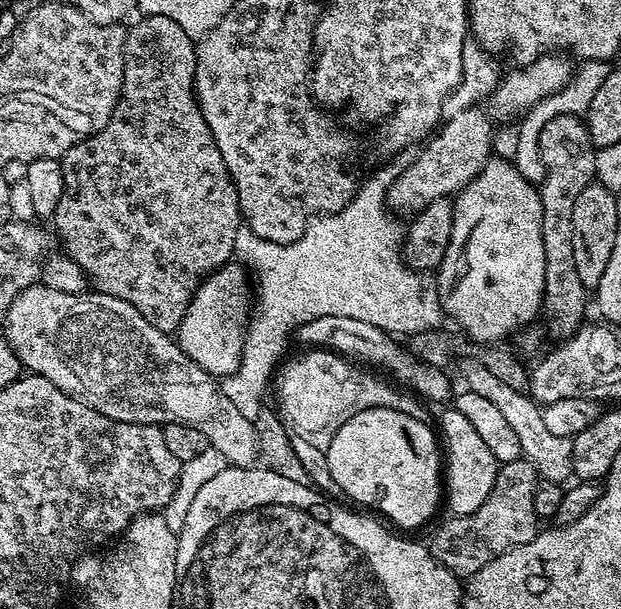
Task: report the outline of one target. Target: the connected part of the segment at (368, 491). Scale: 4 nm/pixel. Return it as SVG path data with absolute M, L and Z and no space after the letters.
M368 409L367 411L359 411L359 415L355 415L355 419L347 419L347 423L343 423L343 427L339 427L339 431L335 431L335 439L331 439L328 449L325 450L327 464L331 469L331 477L335 483L342 488L346 498L358 501L361 505L370 505L386 522L392 523L398 530L409 531L405 529L417 529L424 521L429 521L433 517L433 512L437 509L437 500L443 497L443 461L437 458L437 445L439 449L439 441L433 438L433 433L429 430L430 426L424 421L415 419L411 415L403 415L394 409Z

